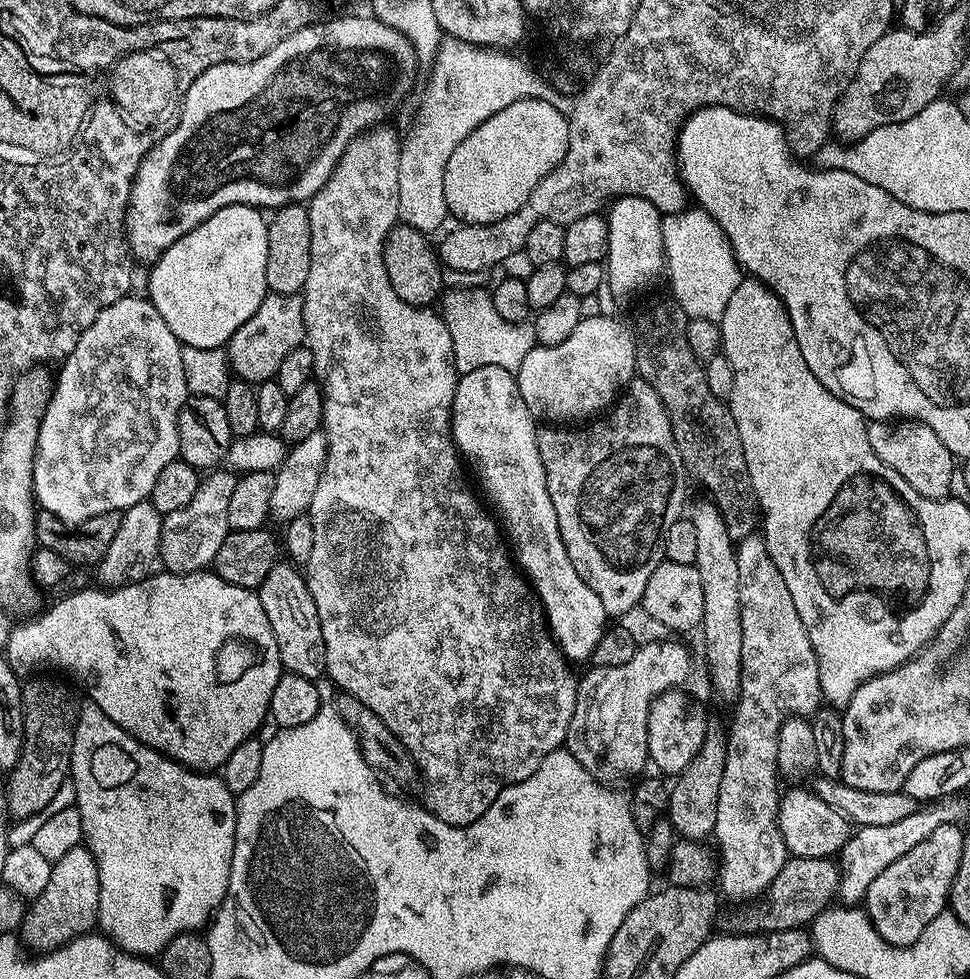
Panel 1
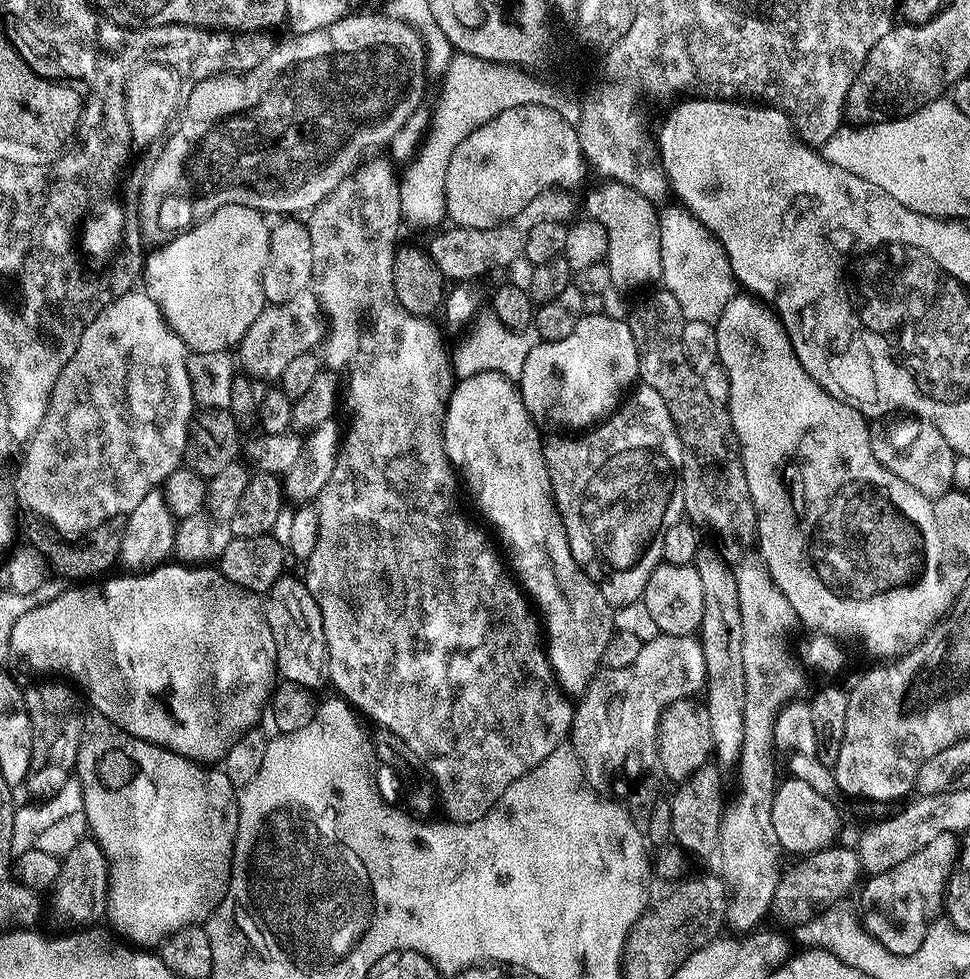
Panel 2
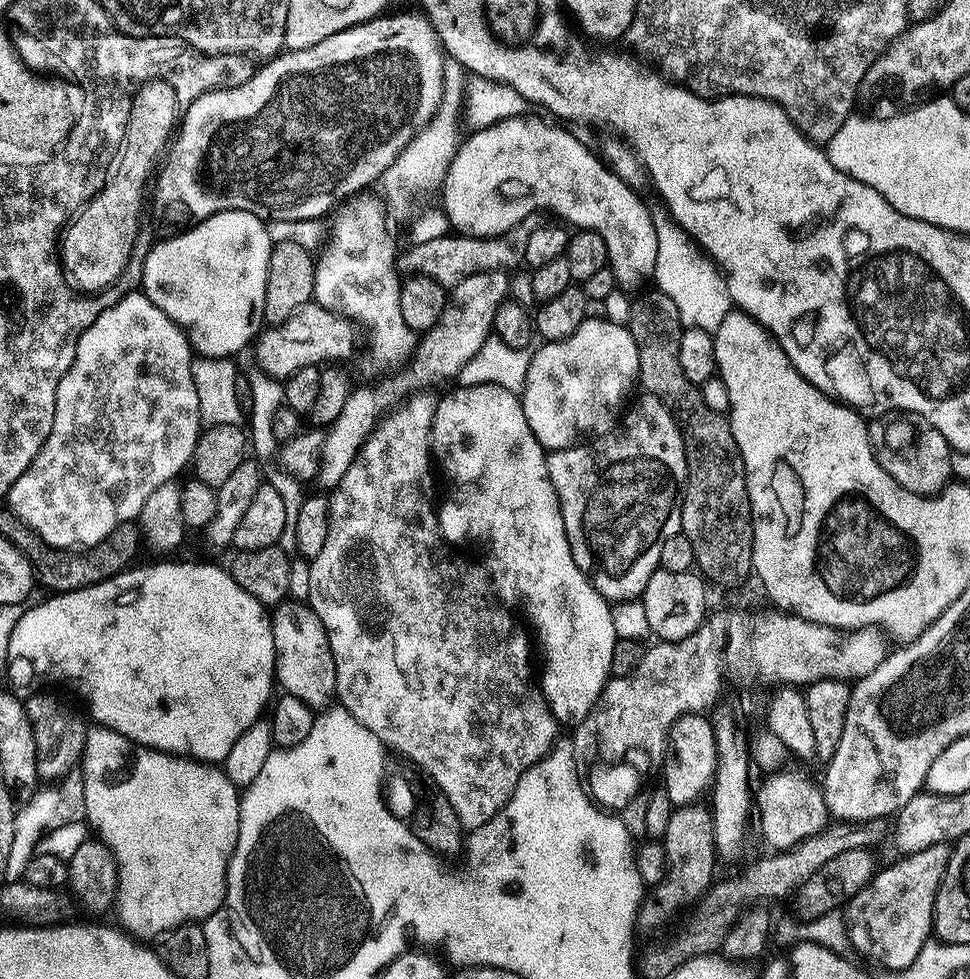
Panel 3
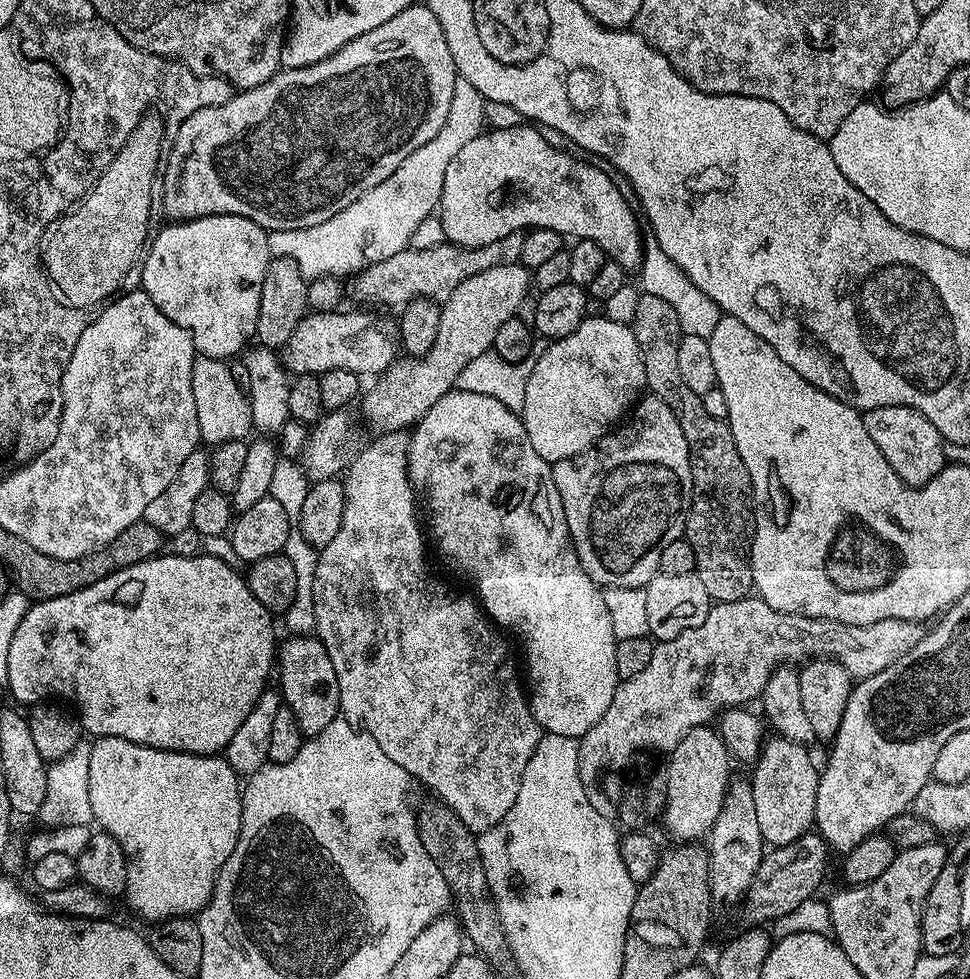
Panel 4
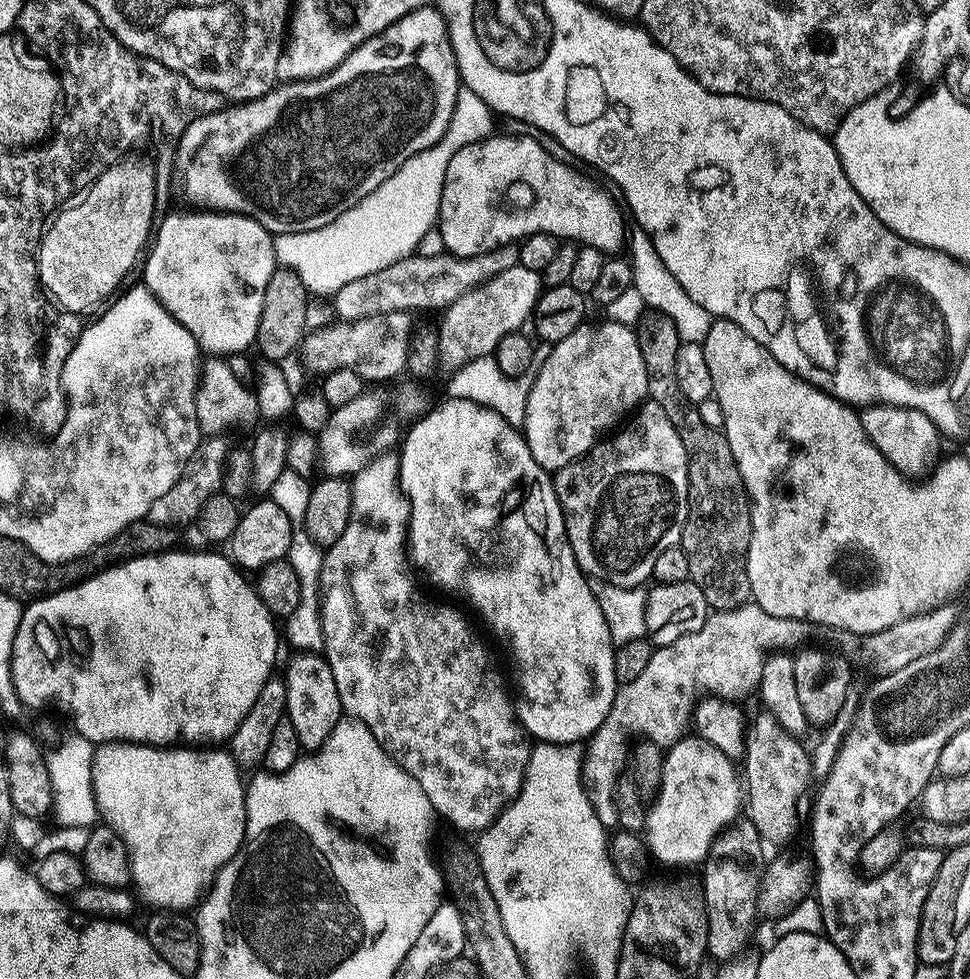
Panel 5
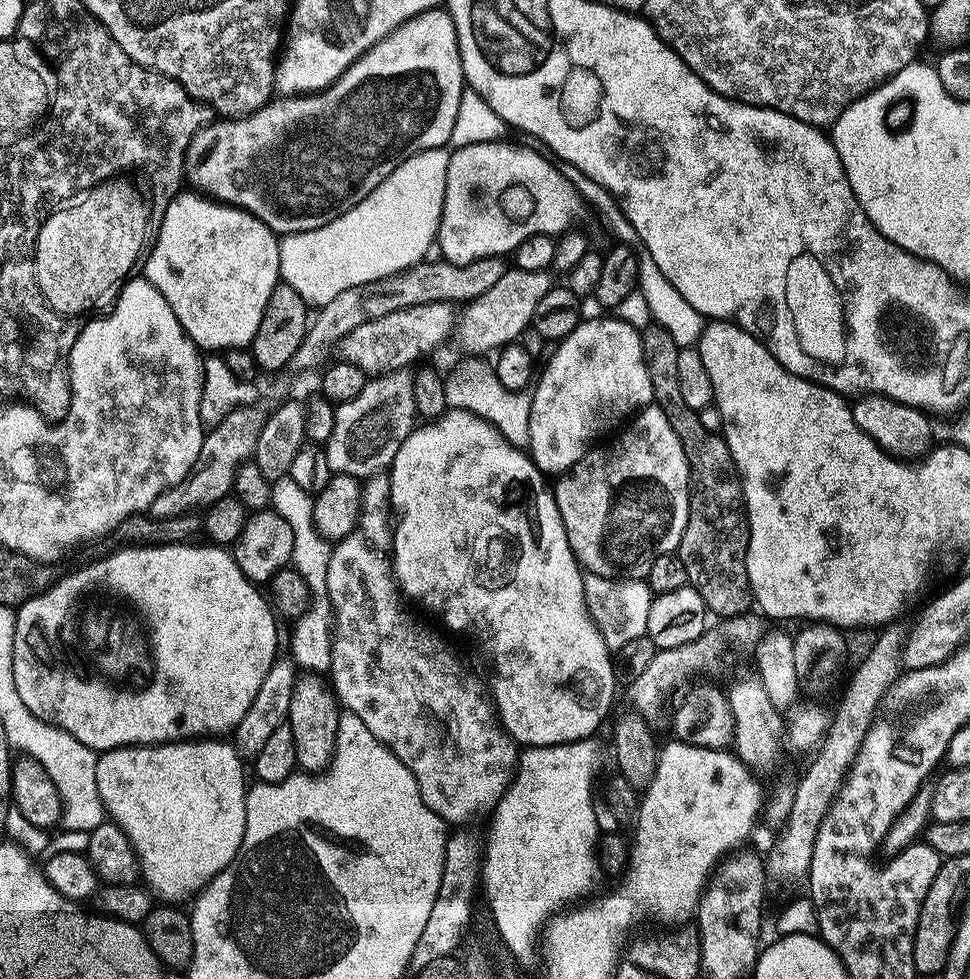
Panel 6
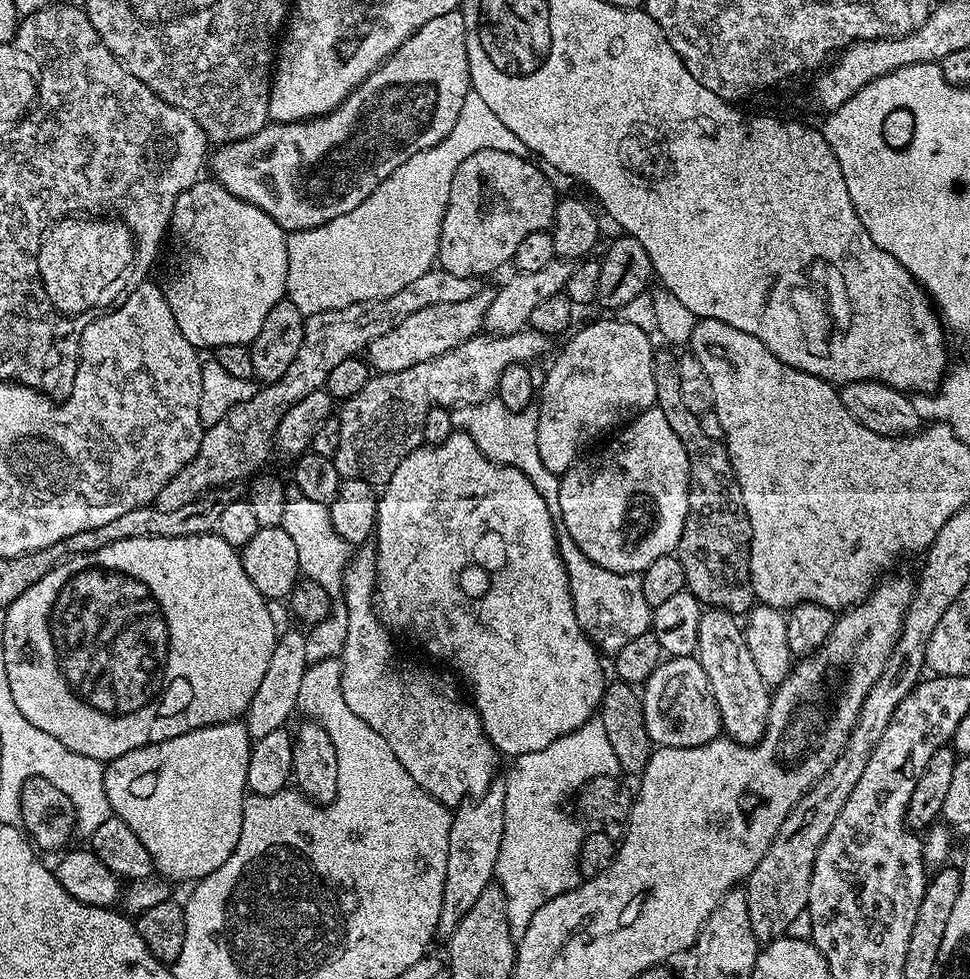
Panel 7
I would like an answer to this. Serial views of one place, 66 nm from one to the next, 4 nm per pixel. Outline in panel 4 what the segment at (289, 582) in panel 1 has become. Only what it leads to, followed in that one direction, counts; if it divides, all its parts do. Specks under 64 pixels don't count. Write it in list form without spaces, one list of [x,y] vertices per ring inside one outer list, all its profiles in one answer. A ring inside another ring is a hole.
[[[311,635],[287,637],[289,640],[278,648],[278,676],[280,672],[279,691],[282,693],[283,703],[294,714],[301,732],[311,738],[330,722],[338,718],[340,712],[340,695],[338,694],[338,674],[334,674],[334,662],[330,662],[330,654],[324,649],[319,639]]]

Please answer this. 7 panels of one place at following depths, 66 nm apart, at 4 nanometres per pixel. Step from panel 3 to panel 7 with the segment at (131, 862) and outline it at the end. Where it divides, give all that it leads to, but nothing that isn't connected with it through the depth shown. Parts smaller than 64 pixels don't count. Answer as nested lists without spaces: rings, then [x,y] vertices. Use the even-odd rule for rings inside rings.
[[[233,722],[190,730],[186,734],[178,734],[178,738],[170,738],[166,742],[157,744],[147,744],[138,750],[130,750],[118,758],[107,761],[104,769],[104,781],[106,782],[106,798],[110,798],[112,811],[118,819],[126,822],[126,826],[130,826],[130,830],[134,830],[134,834],[138,834],[142,846],[146,846],[146,850],[150,850],[153,869],[164,879],[173,882],[179,882],[179,880],[195,882],[206,878],[210,874],[214,874],[218,870],[218,866],[222,866],[222,862],[226,862],[226,858],[230,858],[234,846],[238,846],[238,834],[242,834],[242,810],[248,786],[246,770],[248,769],[248,759],[252,753],[252,745],[253,741],[248,735],[247,727],[243,723]]]

